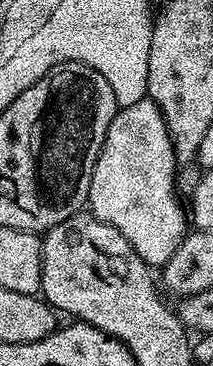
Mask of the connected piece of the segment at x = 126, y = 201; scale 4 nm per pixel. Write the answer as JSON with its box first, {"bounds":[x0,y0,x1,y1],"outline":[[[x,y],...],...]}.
{"bounds":[89,99,189,267],"outline":[[[145,99],[116,112],[89,183],[90,212],[109,227],[117,227],[133,251],[152,267],[162,267],[169,260],[189,229],[184,202],[176,192],[175,161],[177,154],[165,119],[159,108]]]}

